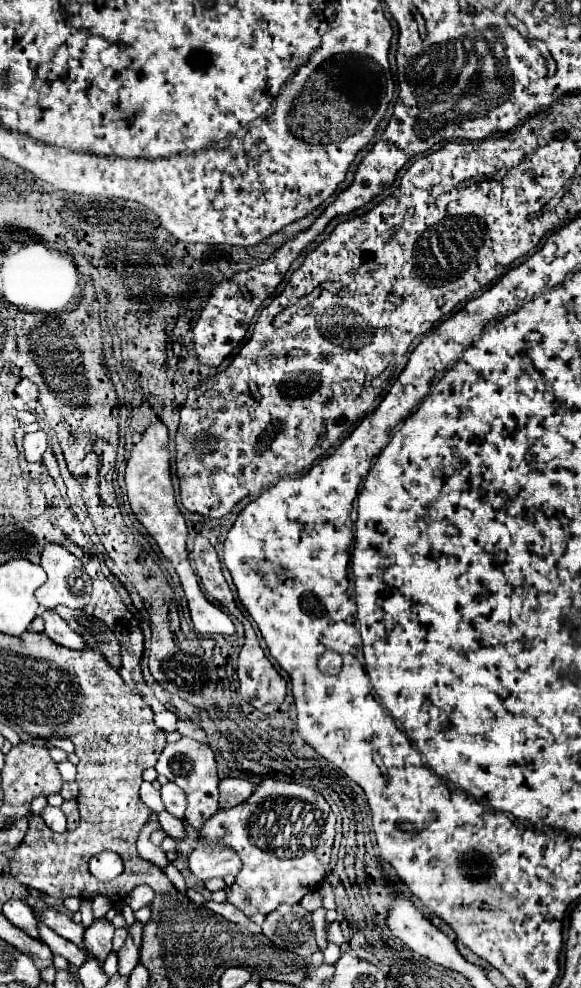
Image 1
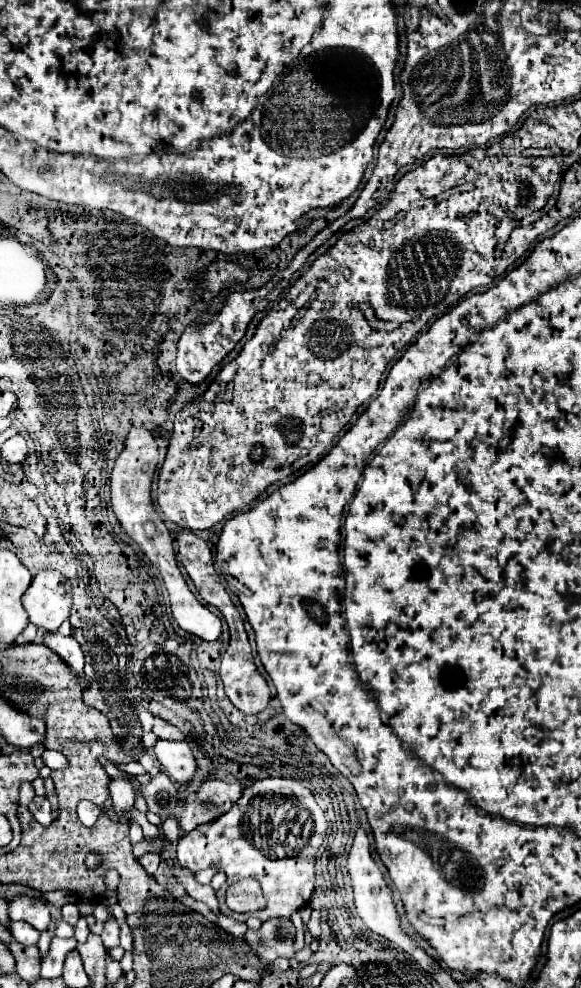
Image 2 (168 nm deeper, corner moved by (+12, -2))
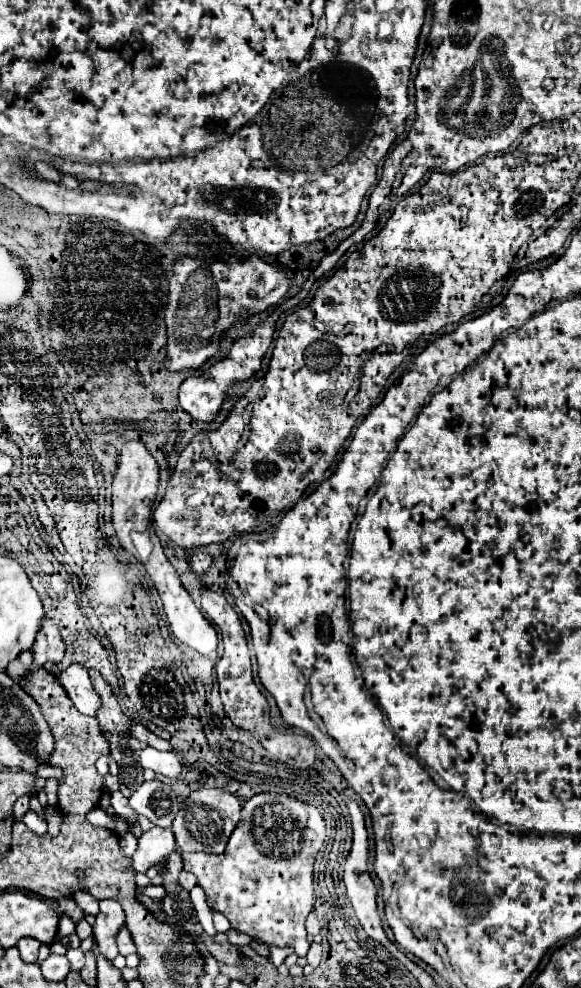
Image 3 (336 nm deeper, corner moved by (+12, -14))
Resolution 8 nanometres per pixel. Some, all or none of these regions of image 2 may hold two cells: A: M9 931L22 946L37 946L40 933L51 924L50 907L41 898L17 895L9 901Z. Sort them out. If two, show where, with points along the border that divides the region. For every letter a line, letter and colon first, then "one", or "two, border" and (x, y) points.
A: two, border (10, 920), (21, 920), (40, 932)

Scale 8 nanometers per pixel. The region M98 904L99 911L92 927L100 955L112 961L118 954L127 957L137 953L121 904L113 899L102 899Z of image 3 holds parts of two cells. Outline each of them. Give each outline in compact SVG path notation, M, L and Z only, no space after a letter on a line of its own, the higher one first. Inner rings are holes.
M102 899L98 901L98 904L99 911L92 926L93 937L96 938L96 947L100 955L112 961L119 954L116 936L120 928L126 925L126 916L117 900Z
M123 925L122 928L120 928L120 931L116 936L116 943L119 954L122 954L124 957L137 953L135 943L133 942L132 936L129 929L126 928L126 925Z

